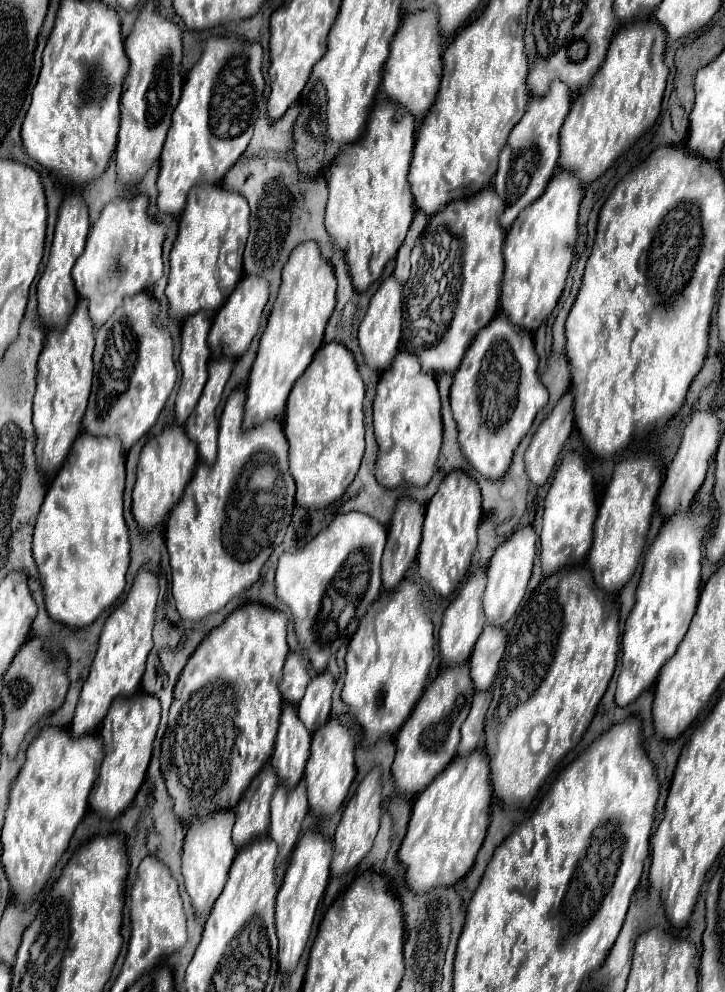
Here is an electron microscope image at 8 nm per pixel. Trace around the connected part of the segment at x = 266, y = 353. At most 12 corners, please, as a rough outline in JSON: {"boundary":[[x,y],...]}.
{"boundary":[[317,242],[299,244],[249,374],[245,430],[283,416],[335,308]]}

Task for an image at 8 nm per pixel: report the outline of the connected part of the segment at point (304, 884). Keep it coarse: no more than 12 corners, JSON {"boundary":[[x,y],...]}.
{"boundary":[[305,832],[277,894],[279,972],[297,968],[333,844]]}

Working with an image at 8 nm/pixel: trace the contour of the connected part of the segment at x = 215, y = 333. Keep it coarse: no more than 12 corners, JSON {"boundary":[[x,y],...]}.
{"boundary":[[243,276],[209,332],[213,358],[239,358],[259,332],[269,282]]}

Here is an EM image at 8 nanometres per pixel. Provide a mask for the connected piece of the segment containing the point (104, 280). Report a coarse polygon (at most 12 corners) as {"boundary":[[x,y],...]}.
{"boundary":[[145,194],[109,202],[73,266],[95,328],[163,276]]}

